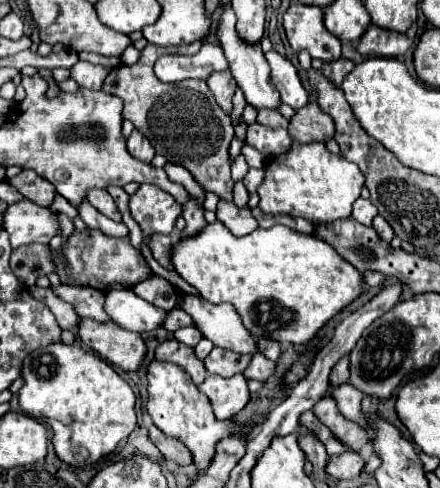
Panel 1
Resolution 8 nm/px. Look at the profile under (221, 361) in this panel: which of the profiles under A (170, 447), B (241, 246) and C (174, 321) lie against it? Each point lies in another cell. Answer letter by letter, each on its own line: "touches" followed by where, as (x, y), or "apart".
A: apart
B: apart
C: apart

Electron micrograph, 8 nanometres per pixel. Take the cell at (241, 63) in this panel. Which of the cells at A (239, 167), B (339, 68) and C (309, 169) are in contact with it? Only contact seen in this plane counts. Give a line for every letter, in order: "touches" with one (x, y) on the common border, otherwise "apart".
A: apart
B: apart
C: apart

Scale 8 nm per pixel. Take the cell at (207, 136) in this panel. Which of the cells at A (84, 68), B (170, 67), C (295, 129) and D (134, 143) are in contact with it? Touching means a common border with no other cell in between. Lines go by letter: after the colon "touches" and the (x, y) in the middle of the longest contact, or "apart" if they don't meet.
A: touches (104, 80)
B: touches (180, 80)
C: apart
D: touches (146, 138)

